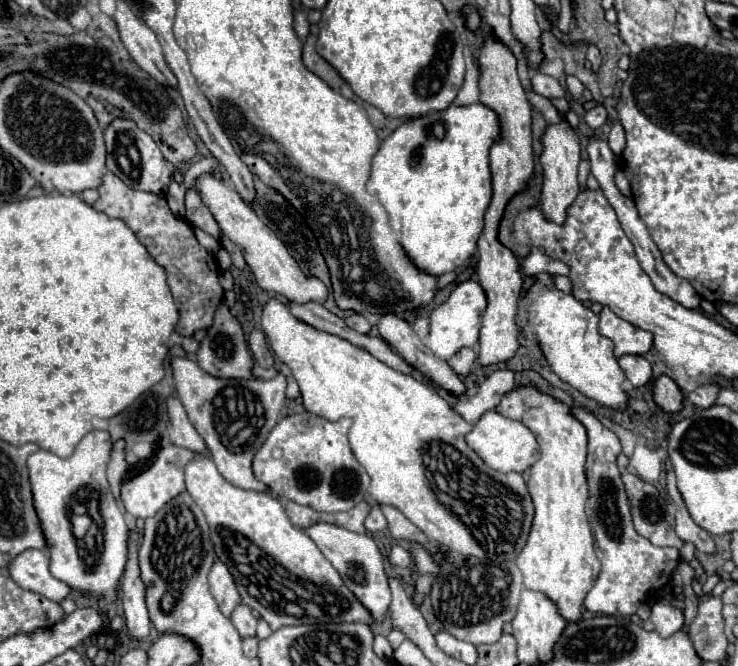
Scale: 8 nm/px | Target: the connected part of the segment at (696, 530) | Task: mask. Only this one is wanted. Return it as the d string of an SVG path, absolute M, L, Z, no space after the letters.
M666 462L666 468L668 468L668 494L676 504L676 534L684 542L694 544L696 550L700 550L704 554L716 554L716 544L714 544L712 536L690 518L686 504L684 504L684 500L676 488L676 480L674 480L674 472L672 472L670 462Z

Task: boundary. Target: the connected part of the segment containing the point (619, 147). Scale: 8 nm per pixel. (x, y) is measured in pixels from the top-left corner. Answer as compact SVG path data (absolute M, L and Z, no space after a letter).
M614 122L612 124L612 130L610 130L610 136L608 136L608 144L612 148L612 152L616 156L620 156L624 152L624 144L626 144L626 136L624 136L624 128L620 122Z

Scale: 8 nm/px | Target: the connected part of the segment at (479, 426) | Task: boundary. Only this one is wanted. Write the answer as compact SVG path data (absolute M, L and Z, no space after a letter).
M496 410L486 412L472 428L472 432L466 434L468 446L494 470L498 472L524 472L540 458L540 448L534 438L534 434L522 424L512 418L506 418L498 414Z

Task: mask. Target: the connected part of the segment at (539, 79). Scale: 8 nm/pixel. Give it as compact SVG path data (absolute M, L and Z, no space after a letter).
M540 72L532 74L532 88L534 88L534 92L538 92L540 96L546 96L546 98L564 98L566 96L564 86L556 78L540 74Z

